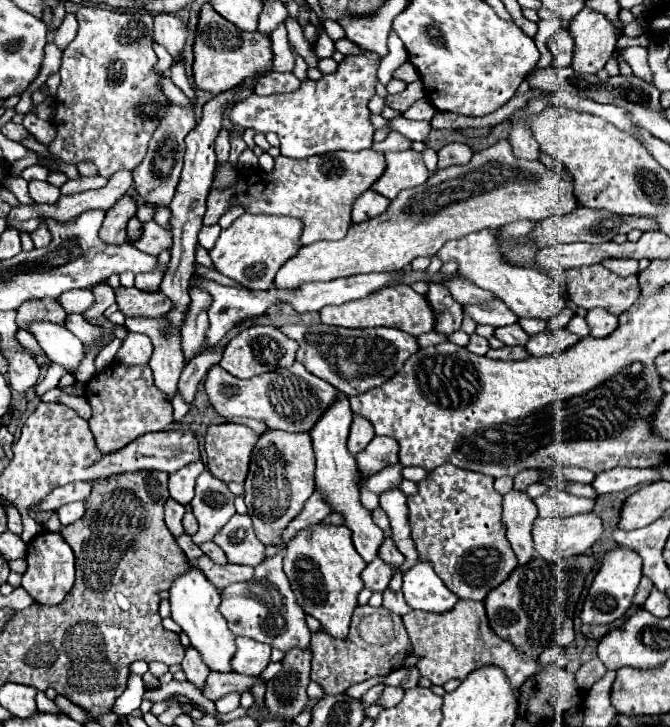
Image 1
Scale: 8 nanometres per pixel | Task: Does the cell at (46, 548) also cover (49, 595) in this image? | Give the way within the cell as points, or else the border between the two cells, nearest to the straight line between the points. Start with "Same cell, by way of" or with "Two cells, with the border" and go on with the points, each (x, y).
Same cell, by way of (49, 572)

